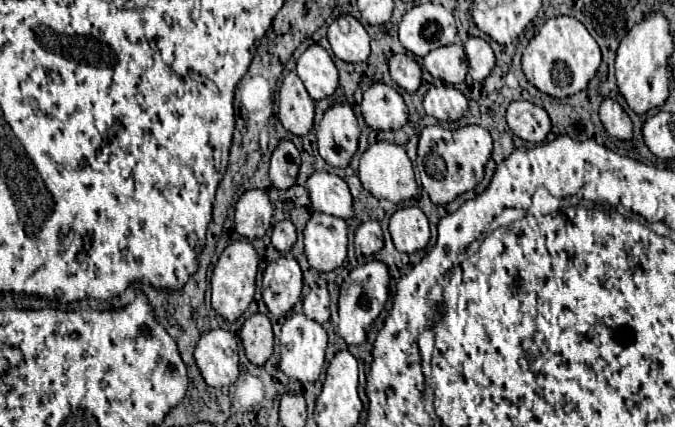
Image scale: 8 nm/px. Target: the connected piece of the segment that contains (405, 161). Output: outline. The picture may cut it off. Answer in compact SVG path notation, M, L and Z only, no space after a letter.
M375 142L367 148L359 162L359 178L367 192L371 192L377 200L389 200L393 204L411 200L417 194L413 164L403 146L391 142Z

